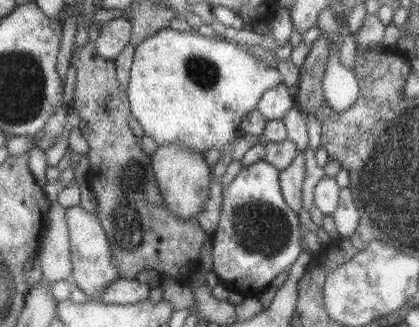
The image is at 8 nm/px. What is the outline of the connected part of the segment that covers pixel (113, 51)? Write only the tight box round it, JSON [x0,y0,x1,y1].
[94,17,131,61]

